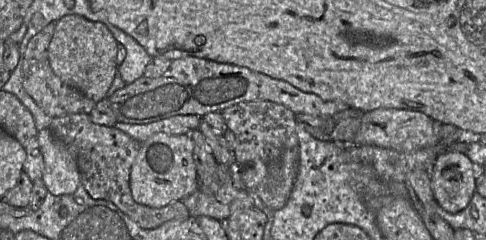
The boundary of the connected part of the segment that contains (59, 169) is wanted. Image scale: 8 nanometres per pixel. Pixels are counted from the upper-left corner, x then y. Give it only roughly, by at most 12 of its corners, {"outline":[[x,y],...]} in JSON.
{"outline":[[49,128],[36,136],[42,181],[54,196],[81,184],[74,151]]}

